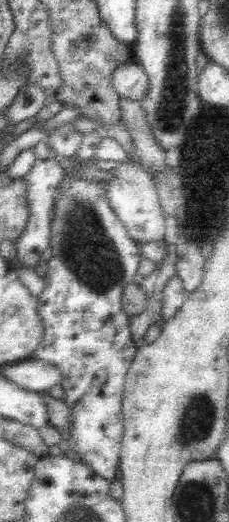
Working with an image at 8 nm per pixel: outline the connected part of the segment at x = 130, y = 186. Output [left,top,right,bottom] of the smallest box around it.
[105,161,166,245]

